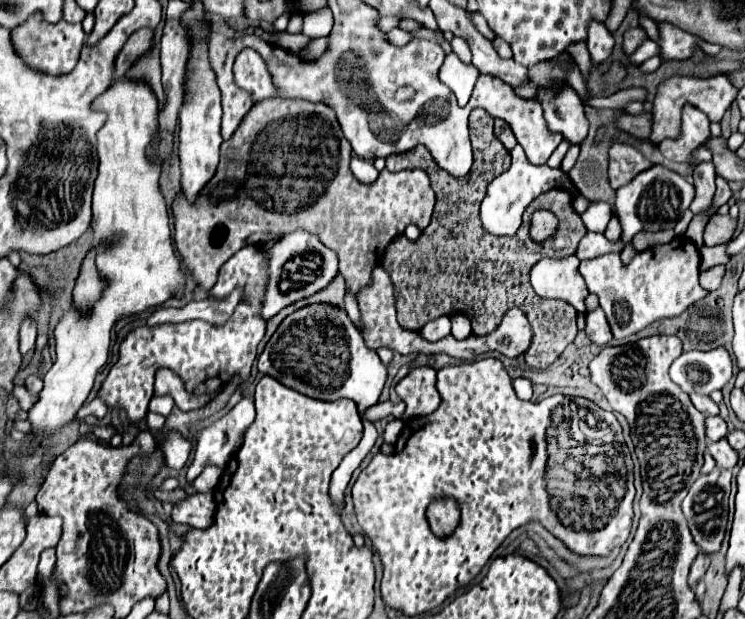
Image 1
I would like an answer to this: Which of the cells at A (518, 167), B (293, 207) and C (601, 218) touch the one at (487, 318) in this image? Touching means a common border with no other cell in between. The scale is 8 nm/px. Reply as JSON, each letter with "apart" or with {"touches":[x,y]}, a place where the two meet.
{"A":{"touches":[523,212]},"B":{"touches":[430,186]},"C":{"touches":[582,223]}}

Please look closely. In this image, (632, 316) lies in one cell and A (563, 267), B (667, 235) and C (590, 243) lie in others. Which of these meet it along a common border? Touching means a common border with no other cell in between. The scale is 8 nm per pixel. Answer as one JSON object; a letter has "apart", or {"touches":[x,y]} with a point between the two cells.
{"A":{"touches":[583,278]},"B":{"touches":[656,245]},"C":{"touches":[600,255]}}

